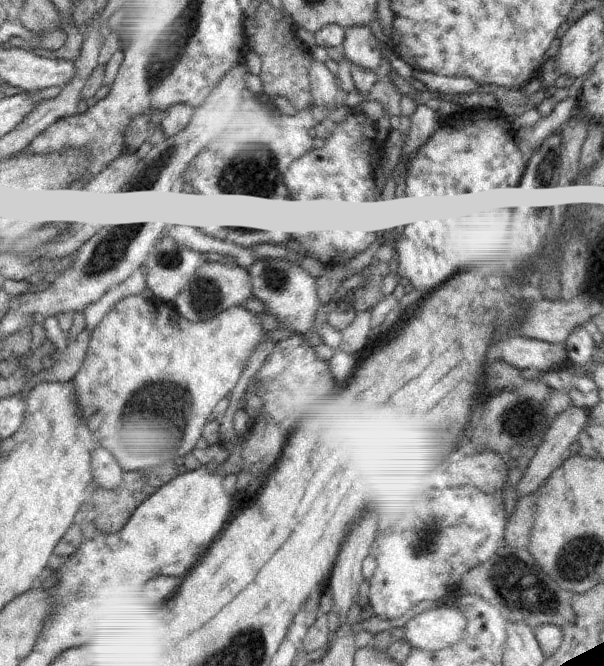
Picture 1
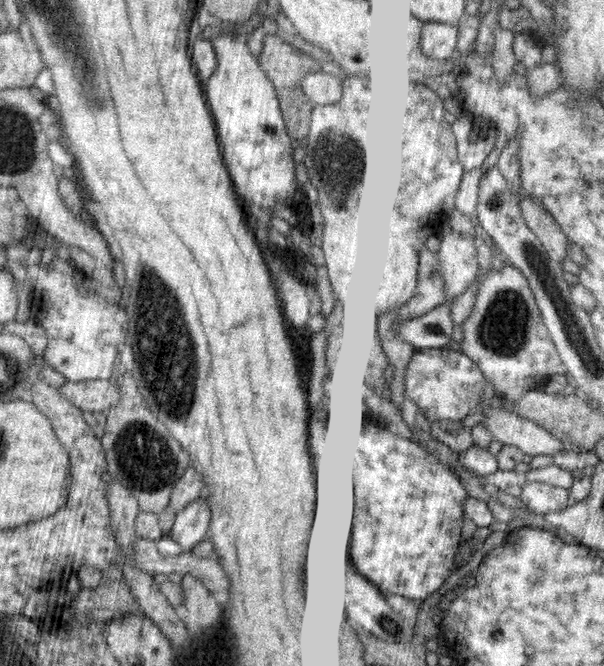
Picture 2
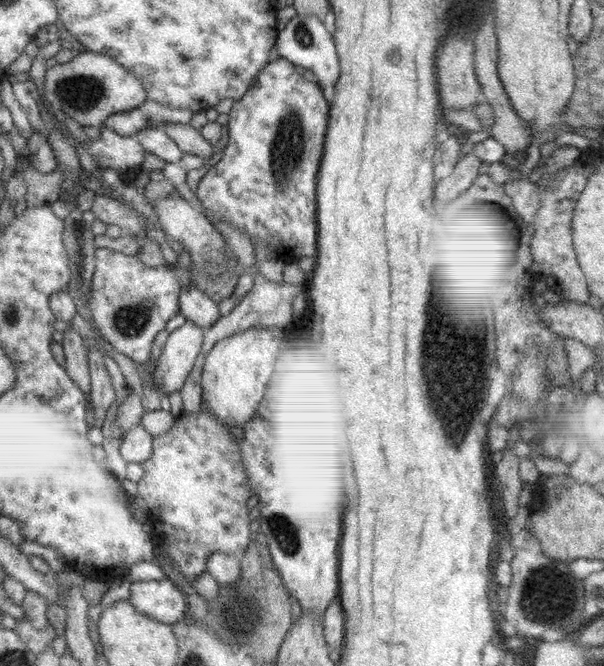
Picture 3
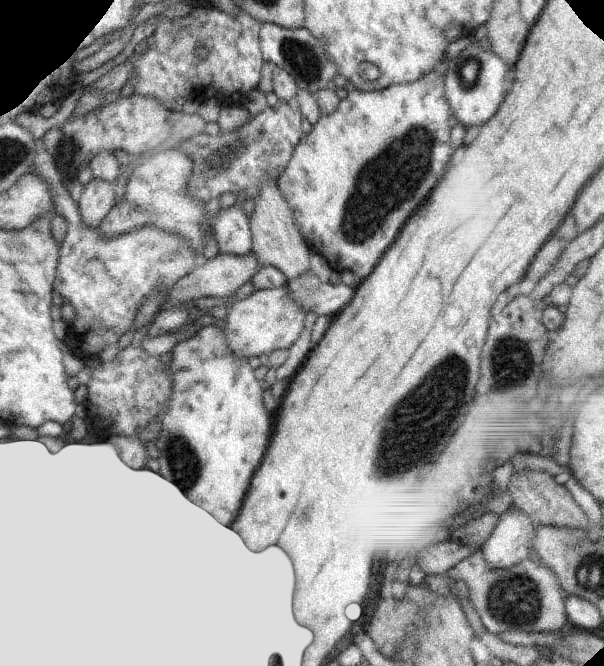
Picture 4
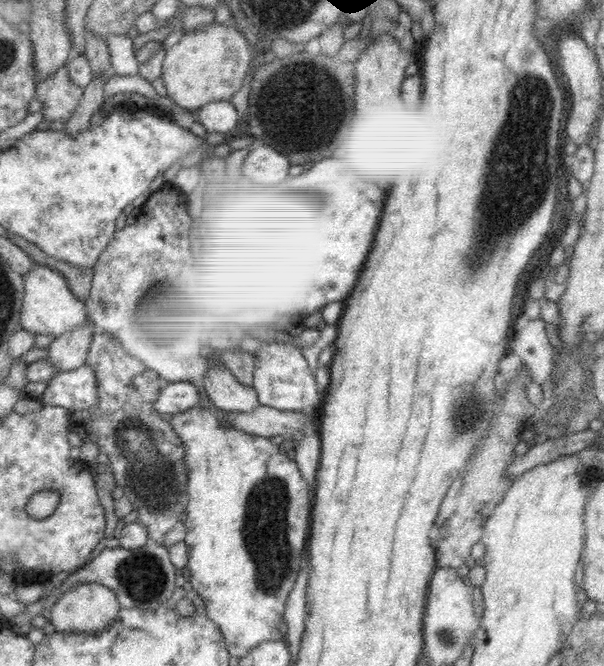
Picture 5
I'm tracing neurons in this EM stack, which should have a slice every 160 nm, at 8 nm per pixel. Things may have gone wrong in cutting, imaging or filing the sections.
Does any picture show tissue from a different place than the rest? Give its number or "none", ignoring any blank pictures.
none

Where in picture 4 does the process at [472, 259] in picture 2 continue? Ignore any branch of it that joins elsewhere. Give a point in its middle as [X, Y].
[222, 277]

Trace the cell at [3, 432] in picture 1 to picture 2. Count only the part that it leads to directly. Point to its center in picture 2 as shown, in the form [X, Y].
[437, 40]

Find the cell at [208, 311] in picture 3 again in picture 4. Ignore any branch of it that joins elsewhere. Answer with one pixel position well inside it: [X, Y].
[231, 230]

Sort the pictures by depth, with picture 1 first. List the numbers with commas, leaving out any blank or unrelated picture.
1, 2, 3, 4, 5

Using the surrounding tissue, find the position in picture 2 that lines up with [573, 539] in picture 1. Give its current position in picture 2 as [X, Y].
[16, 434]

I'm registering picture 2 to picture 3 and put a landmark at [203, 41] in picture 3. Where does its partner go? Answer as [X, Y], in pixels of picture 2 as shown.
[514, 606]

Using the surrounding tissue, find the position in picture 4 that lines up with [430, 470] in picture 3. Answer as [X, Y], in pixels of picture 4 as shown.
[331, 515]

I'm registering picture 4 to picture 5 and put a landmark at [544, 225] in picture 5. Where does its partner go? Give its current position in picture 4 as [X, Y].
[361, 594]

